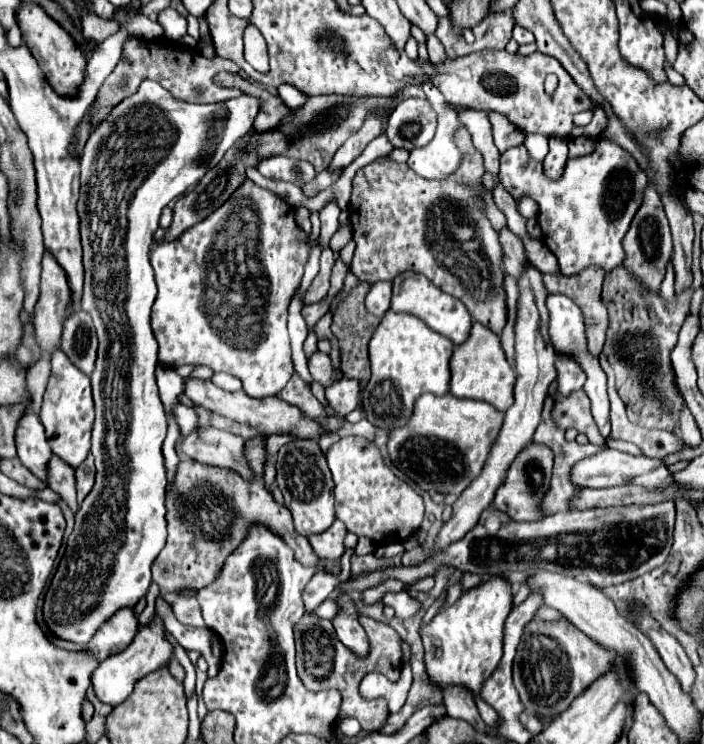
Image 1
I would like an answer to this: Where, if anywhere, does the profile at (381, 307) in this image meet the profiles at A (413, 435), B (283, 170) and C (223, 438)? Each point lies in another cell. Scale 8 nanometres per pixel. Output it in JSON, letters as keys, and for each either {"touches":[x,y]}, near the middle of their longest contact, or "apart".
{"A":"apart","B":"apart","C":"apart"}

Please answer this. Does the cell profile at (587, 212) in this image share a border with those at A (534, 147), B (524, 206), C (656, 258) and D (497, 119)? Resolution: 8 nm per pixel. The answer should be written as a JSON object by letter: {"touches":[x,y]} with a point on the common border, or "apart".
{"A":{"touches":[529,154]},"B":{"touches":[532,201]},"C":{"touches":[630,224]},"D":{"touches":[511,147]}}

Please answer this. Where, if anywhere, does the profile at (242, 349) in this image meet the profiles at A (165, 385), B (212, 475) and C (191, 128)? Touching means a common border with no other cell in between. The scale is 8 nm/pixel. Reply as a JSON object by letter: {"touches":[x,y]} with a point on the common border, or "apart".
{"A":{"touches":[167,364]},"B":"apart","C":{"touches":[153,303]}}

